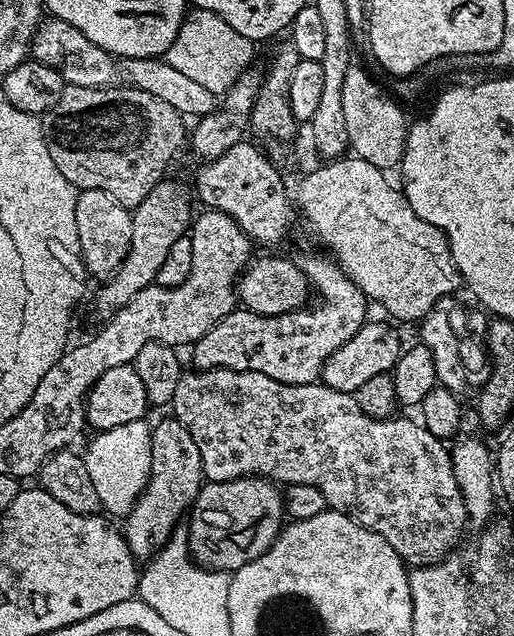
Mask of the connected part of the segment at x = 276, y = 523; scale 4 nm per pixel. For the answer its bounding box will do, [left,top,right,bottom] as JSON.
[188,477,287,573]

